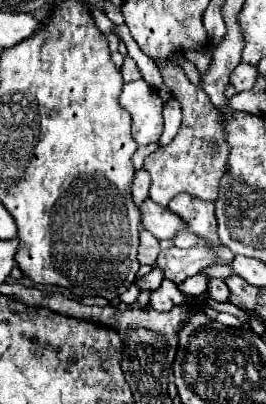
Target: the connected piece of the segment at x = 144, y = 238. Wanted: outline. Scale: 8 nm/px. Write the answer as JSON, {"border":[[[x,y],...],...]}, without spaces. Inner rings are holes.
{"border":[[[145,228],[141,230],[141,244],[139,244],[139,262],[141,264],[149,264],[149,266],[153,266],[155,264],[155,260],[157,260],[157,256],[159,256],[159,252],[161,252],[161,248],[159,248],[159,240],[151,234],[151,232],[147,232]]]}

